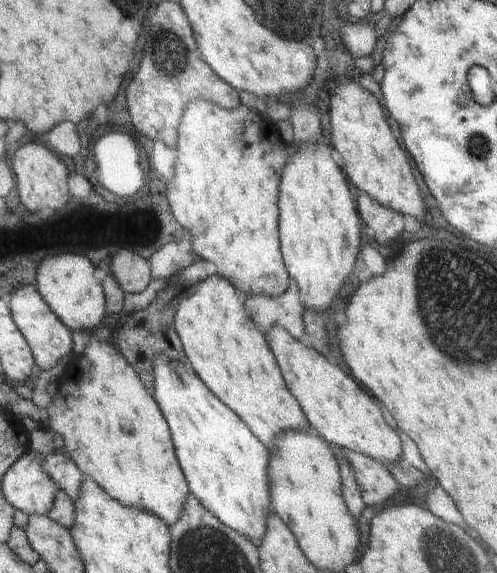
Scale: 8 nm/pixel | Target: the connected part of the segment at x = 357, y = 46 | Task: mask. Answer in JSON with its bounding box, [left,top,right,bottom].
[337,20,377,58]

